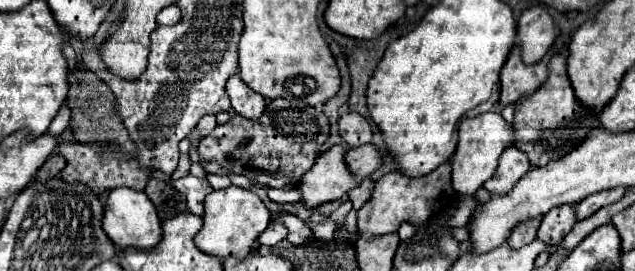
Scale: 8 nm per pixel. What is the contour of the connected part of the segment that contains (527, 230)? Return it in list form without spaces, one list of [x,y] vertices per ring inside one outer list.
[[[533,217],[533,219],[527,219],[527,221],[519,223],[515,229],[511,229],[511,235],[509,235],[507,243],[511,243],[513,249],[519,249],[519,247],[527,245],[529,241],[535,239],[539,223],[541,223],[541,217]]]

